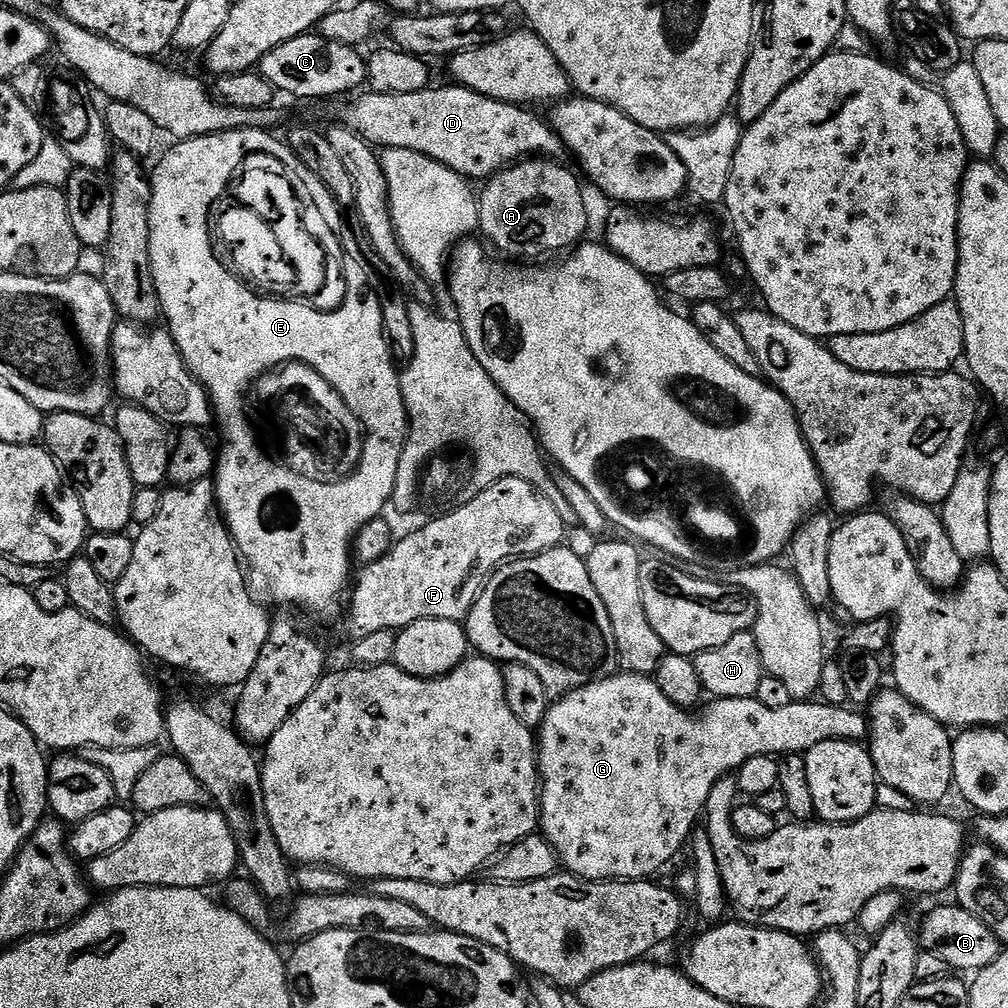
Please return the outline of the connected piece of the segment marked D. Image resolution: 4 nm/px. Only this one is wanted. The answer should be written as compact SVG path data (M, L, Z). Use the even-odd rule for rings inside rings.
M447 82L441 88L429 86L418 90L414 94L382 94L371 90L365 91L361 100L352 104L348 112L346 123L353 128L358 135L371 144L377 150L385 148L405 148L414 150L423 156L429 156L437 160L442 166L454 170L459 176L469 181L487 181L489 178L501 172L525 158L556 158L559 152L565 151L565 146L560 141L560 135L552 129L551 123L539 116L539 111L519 104L507 104L501 100L495 100L489 96L478 94L469 88L463 88L461 84Z

